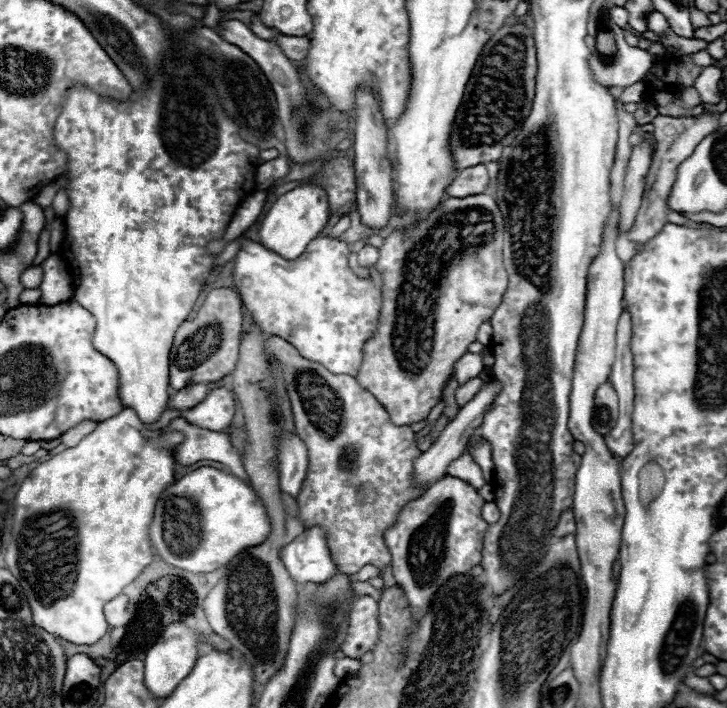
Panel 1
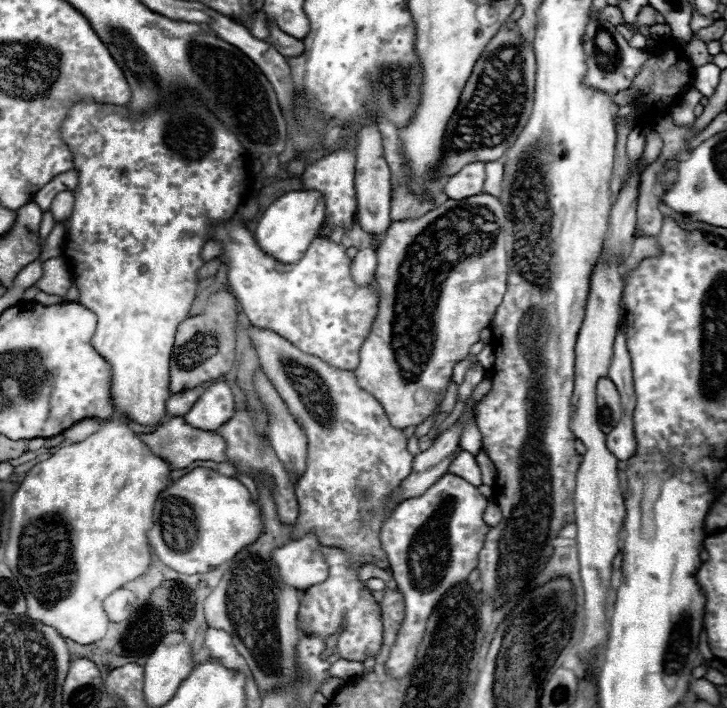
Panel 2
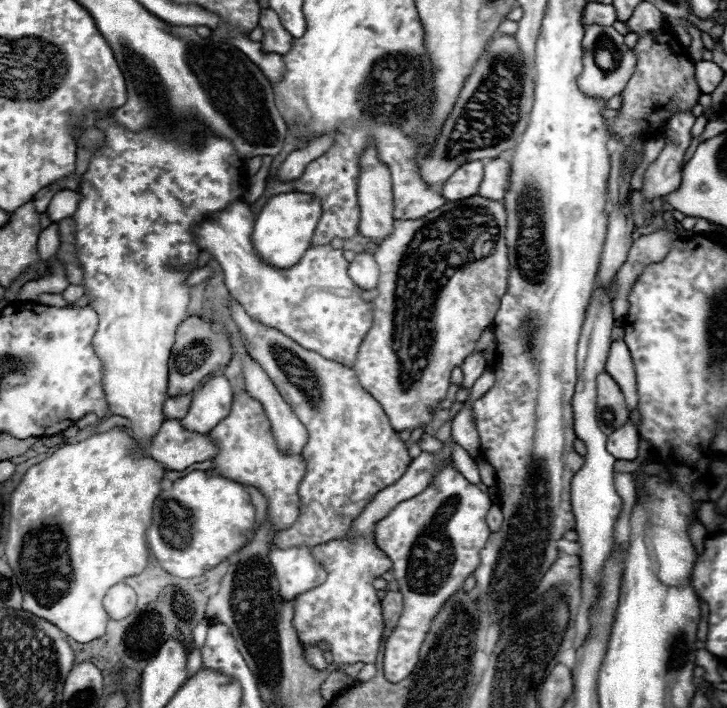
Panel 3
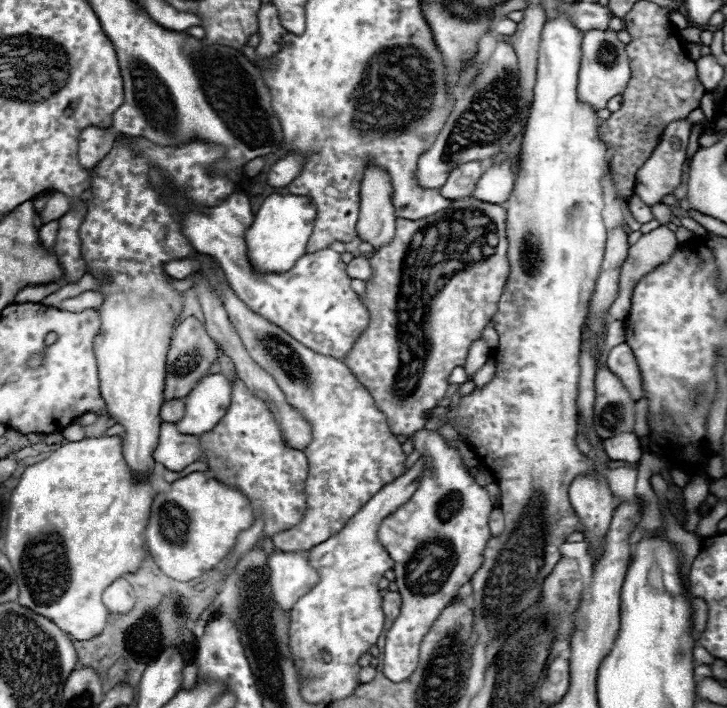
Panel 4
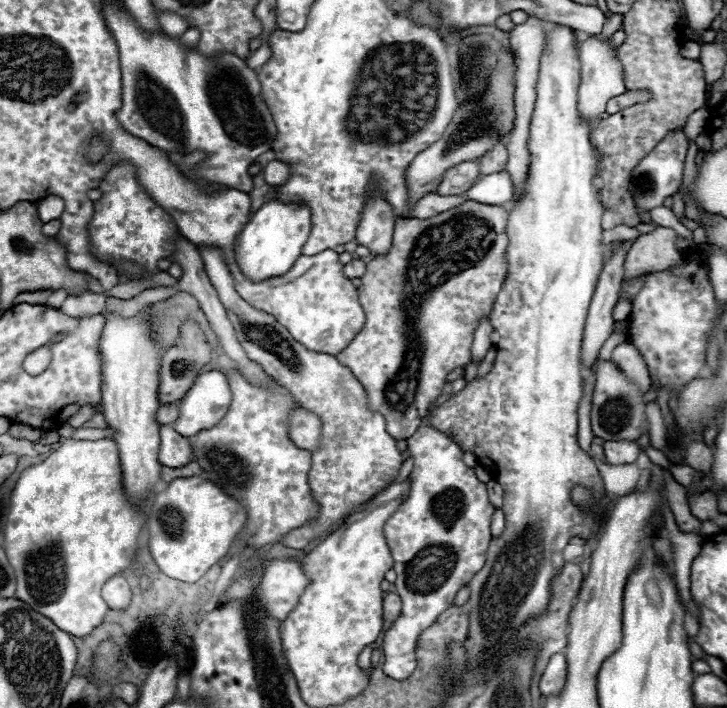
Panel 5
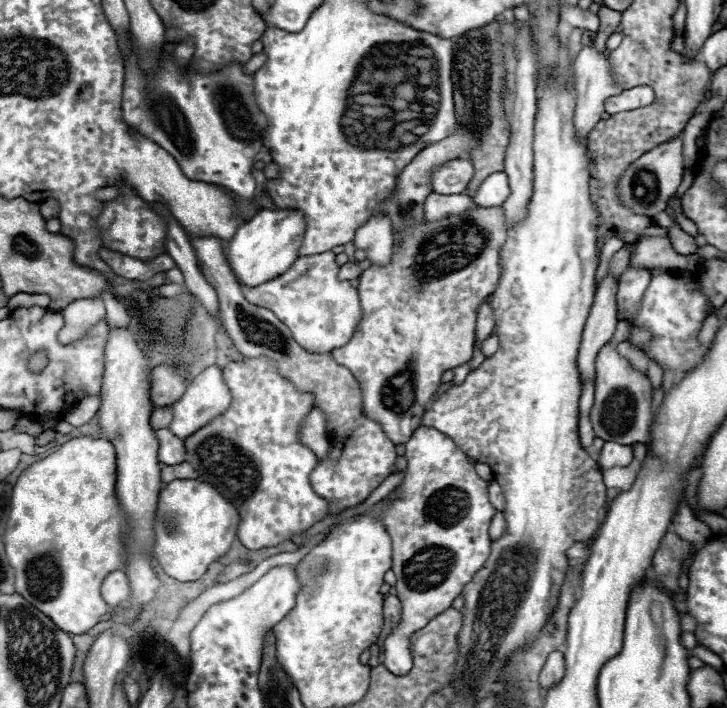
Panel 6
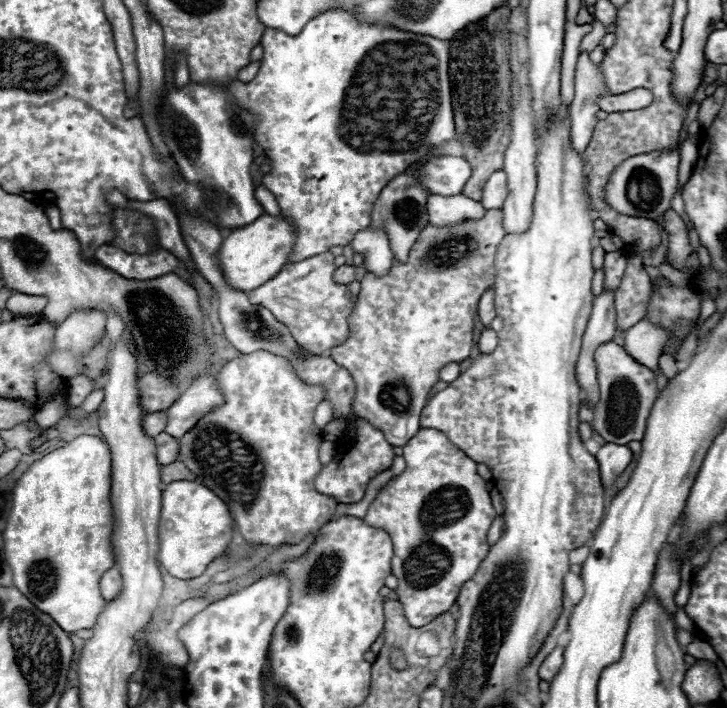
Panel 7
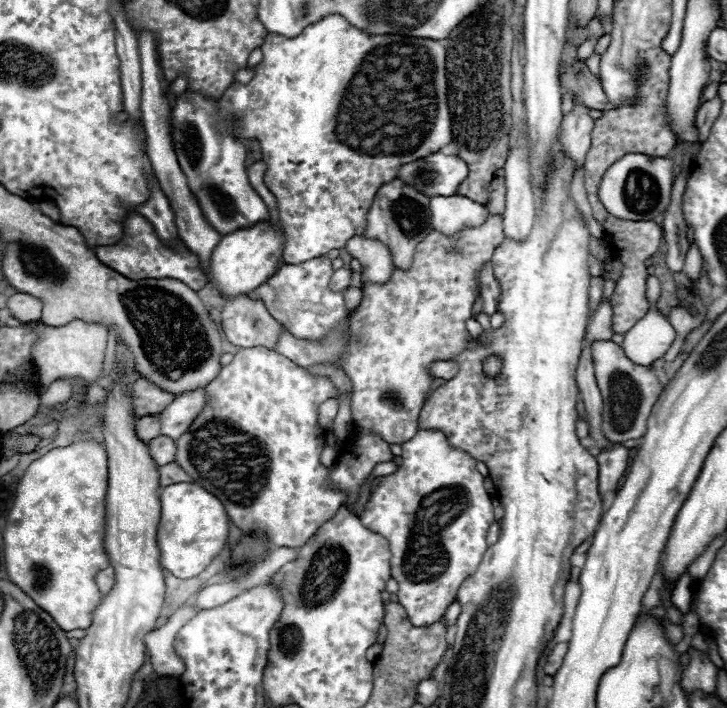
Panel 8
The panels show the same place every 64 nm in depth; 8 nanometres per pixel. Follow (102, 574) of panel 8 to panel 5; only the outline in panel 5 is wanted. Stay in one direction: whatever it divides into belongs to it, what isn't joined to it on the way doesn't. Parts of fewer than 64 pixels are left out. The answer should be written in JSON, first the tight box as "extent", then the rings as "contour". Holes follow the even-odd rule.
{"extent":[102,574,132,610],"contour":[[[122,574],[112,576],[104,586],[102,586],[102,598],[112,610],[124,610],[128,608],[132,600],[132,590],[128,580]]]}

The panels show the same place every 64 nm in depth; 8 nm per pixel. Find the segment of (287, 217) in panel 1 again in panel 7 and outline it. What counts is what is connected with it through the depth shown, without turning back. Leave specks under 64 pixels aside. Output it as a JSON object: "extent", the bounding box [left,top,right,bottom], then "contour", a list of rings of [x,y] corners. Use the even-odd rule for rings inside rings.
{"extent":[218,214,294,290],"contour":[[[262,214],[256,222],[232,230],[218,250],[218,262],[220,270],[226,278],[226,282],[236,290],[254,290],[256,286],[262,286],[270,278],[274,278],[284,264],[288,264],[288,254],[294,246],[294,228],[288,220],[282,216],[268,216]]]}

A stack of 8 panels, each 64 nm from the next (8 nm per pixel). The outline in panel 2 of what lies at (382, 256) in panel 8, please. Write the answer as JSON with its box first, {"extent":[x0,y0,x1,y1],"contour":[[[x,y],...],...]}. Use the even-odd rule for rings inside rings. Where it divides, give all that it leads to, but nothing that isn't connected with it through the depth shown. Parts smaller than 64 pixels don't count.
{"extent":[356,126,392,234],"contour":[[[364,126],[360,132],[360,142],[356,148],[356,196],[358,196],[358,224],[366,234],[384,234],[392,224],[390,202],[392,202],[392,182],[390,168],[382,152],[382,136],[376,126]]]}

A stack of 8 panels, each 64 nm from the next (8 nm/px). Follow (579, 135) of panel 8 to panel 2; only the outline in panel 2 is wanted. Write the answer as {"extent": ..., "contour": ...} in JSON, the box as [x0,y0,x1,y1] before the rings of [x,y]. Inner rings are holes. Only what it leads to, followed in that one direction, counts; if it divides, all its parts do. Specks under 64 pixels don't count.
{"extent":[584,18,646,96],"contour":[[[590,18],[588,26],[586,26],[584,50],[586,50],[586,66],[588,66],[586,76],[584,76],[584,84],[588,88],[600,90],[610,96],[618,94],[620,90],[626,90],[646,62],[646,52],[638,50],[638,48],[630,48],[628,42],[618,34],[616,26],[612,26],[610,22],[598,22],[594,18]],[[600,30],[606,30],[608,34],[612,34],[614,42],[618,44],[618,60],[616,60],[614,70],[602,70],[594,60],[596,58],[594,38]]]}

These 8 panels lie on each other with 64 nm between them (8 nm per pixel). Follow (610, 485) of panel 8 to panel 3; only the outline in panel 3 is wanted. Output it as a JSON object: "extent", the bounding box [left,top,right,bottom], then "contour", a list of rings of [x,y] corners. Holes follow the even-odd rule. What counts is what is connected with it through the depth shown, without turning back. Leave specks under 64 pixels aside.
{"extent":[606,422,638,460],"contour":[[[632,422],[612,432],[606,440],[606,450],[616,460],[636,460],[638,458],[638,432]]]}

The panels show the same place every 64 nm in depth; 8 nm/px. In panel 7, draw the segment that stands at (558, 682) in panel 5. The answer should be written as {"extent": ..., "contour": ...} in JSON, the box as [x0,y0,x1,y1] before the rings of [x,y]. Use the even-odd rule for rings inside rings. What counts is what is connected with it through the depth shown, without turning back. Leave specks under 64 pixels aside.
{"extent":[540,646,564,680],"contour":[[[556,646],[550,654],[548,654],[548,658],[542,662],[542,666],[540,666],[540,678],[542,680],[552,680],[558,672],[560,672],[560,668],[562,668],[562,656],[564,656],[564,646]]]}

